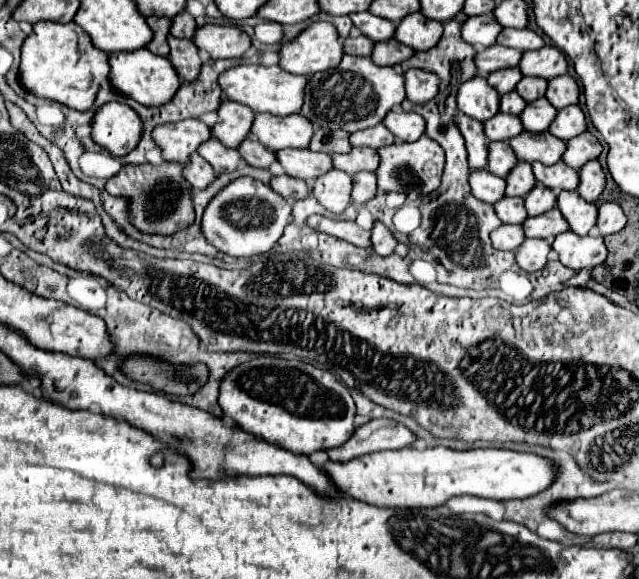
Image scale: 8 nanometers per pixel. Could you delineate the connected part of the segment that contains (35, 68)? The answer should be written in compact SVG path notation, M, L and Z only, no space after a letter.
M35 22L31 34L23 40L19 80L25 90L39 98L49 98L75 110L89 110L99 84L107 78L107 74L107 52L99 52L95 46L91 46L91 38L83 34L83 28L79 28L75 22Z

